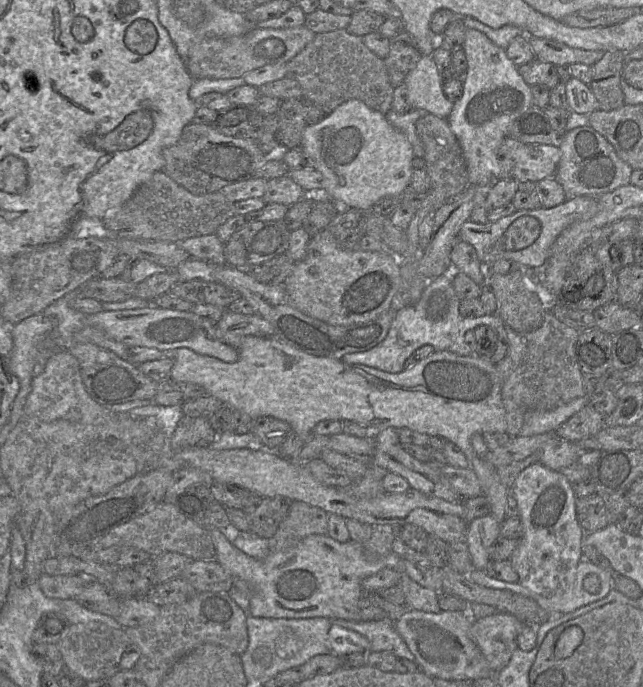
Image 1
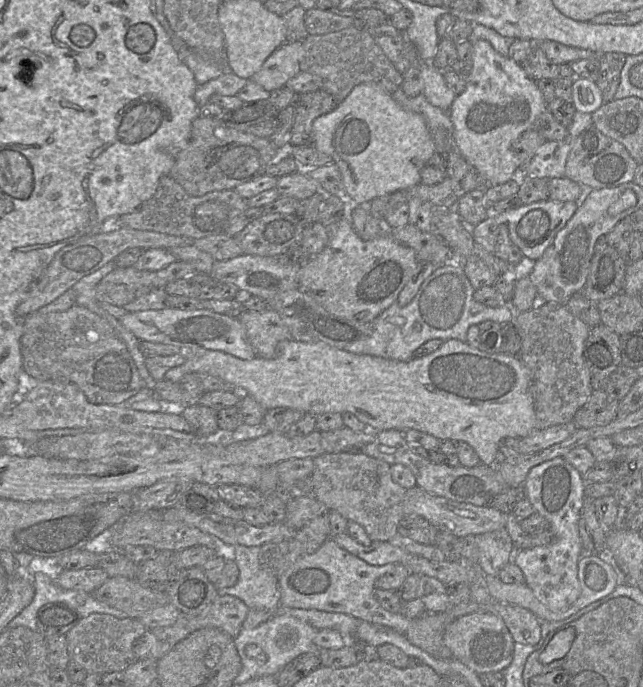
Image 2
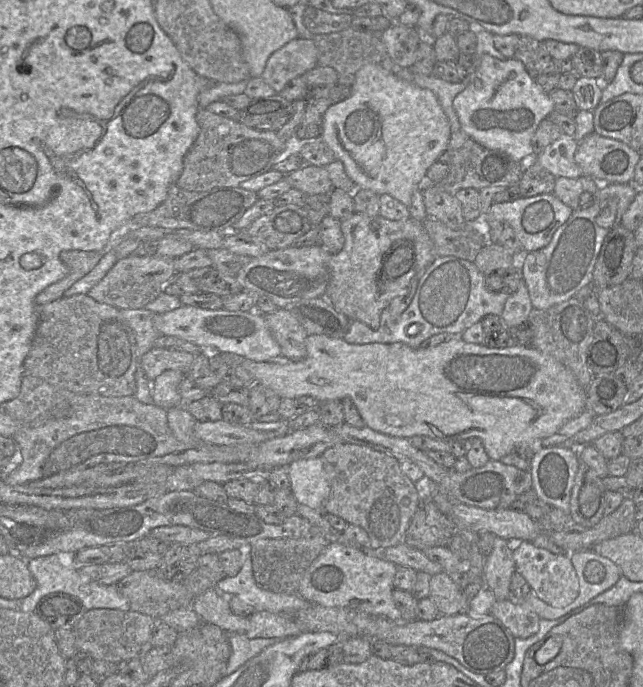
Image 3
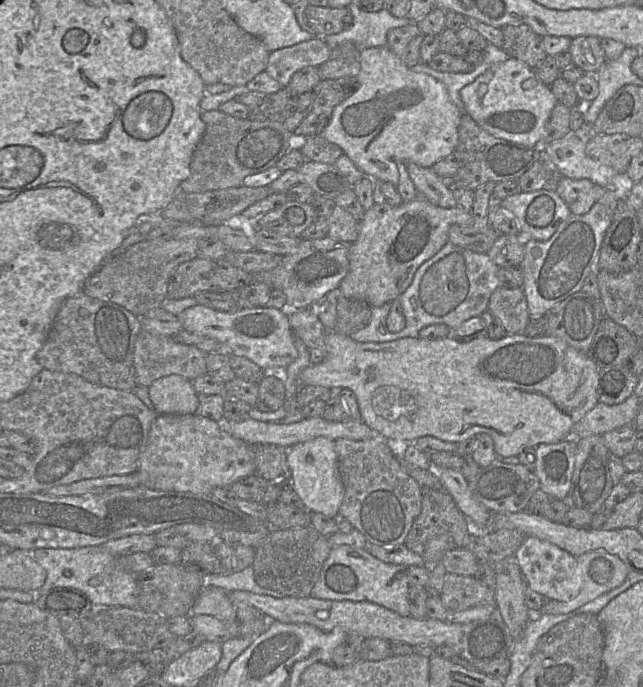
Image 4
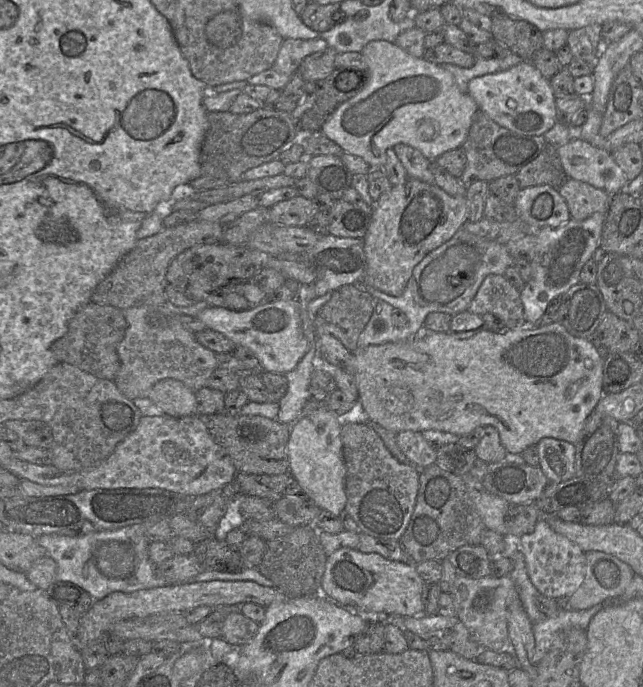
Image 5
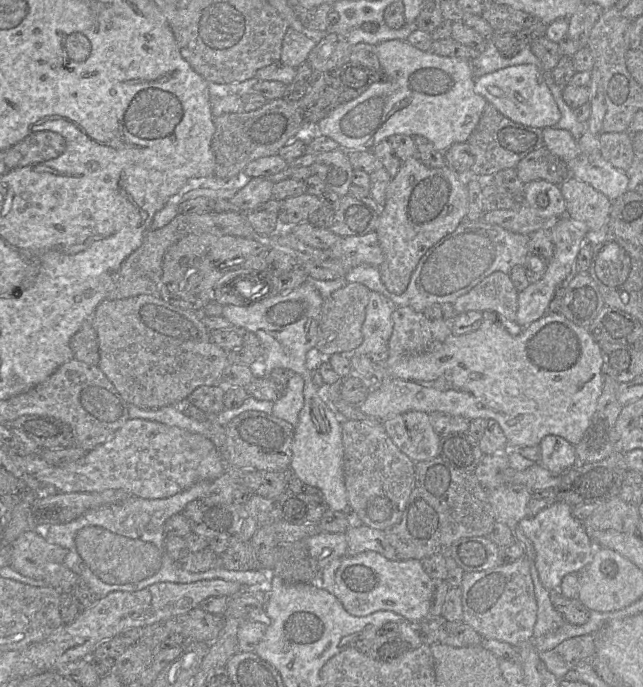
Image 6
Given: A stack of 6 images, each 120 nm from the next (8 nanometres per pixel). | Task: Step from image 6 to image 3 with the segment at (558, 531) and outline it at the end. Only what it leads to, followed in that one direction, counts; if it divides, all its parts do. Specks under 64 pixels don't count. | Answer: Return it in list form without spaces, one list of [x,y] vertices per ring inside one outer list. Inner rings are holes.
[[[527,540],[514,544],[513,559],[516,571],[530,585],[532,592],[542,601],[556,608],[572,603],[579,594],[579,579],[572,565],[570,554],[556,554],[547,549],[536,547]]]

